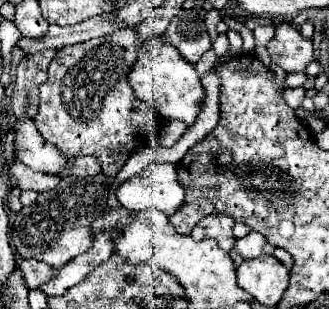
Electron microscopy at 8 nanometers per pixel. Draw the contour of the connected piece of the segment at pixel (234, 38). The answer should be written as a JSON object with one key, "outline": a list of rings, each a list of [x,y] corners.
{"outline":[[[229,29],[229,31],[227,31],[227,37],[229,37],[229,43],[231,43],[231,47],[229,47],[229,51],[227,51],[225,59],[231,59],[231,57],[239,55],[239,51],[241,51],[241,35],[239,35],[237,31]]]}

